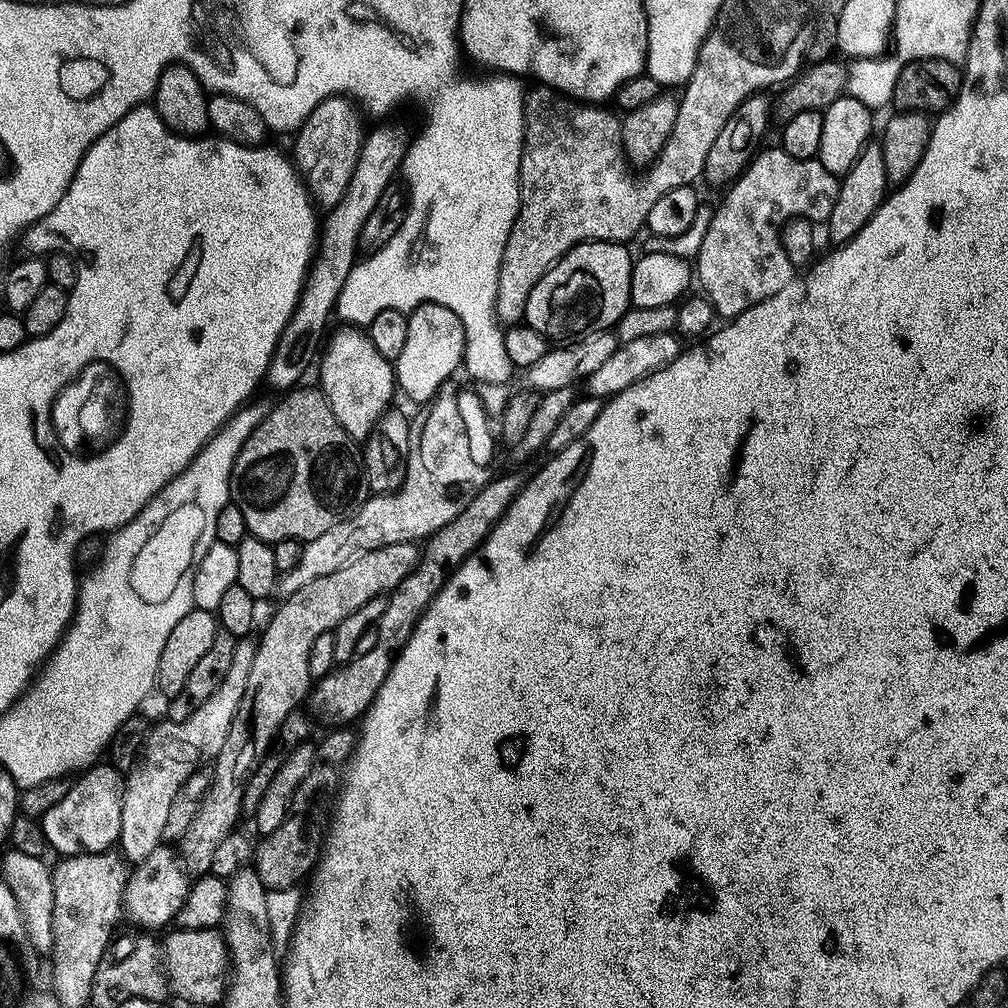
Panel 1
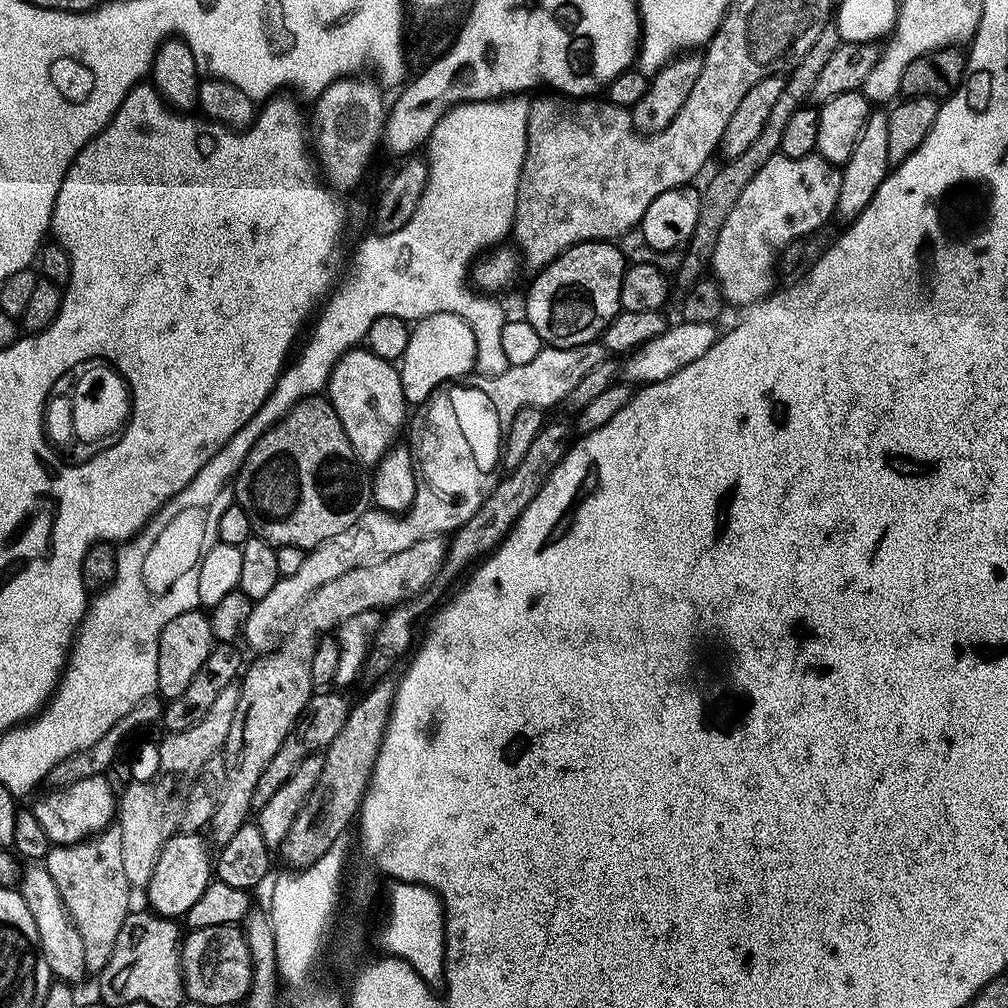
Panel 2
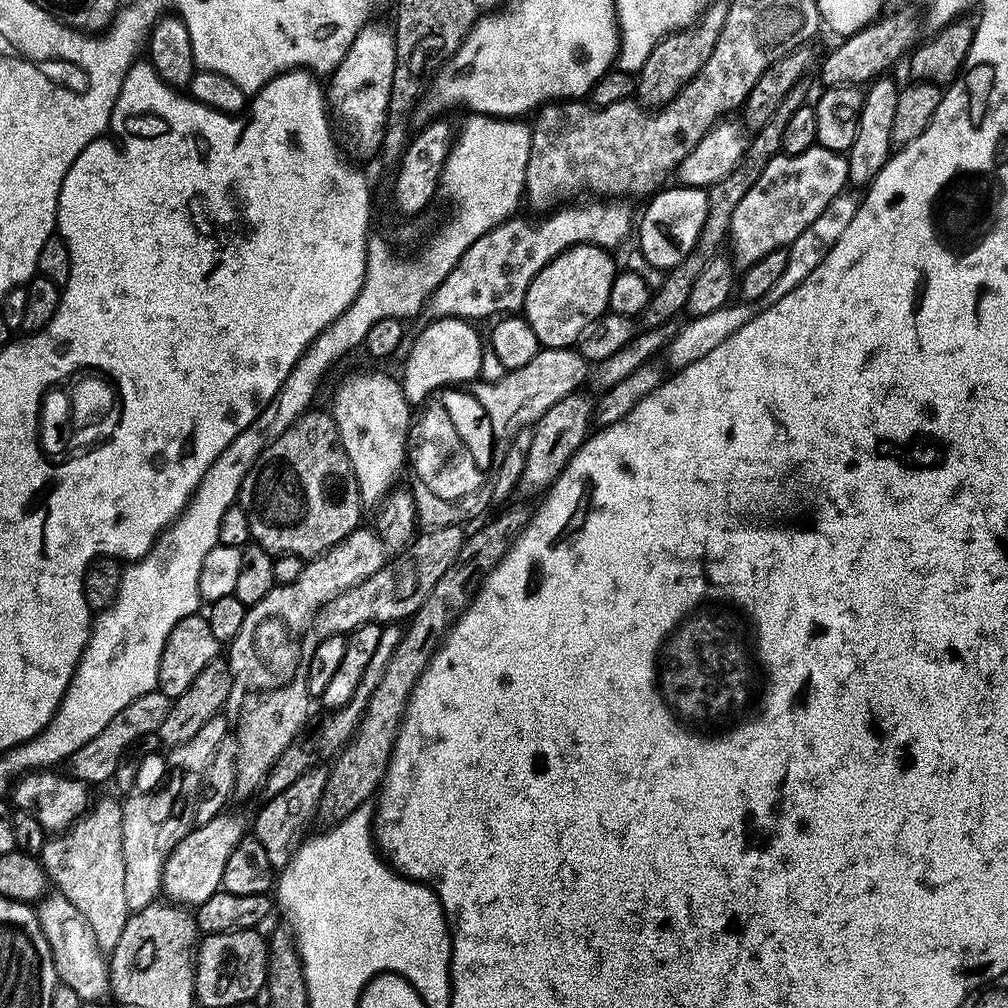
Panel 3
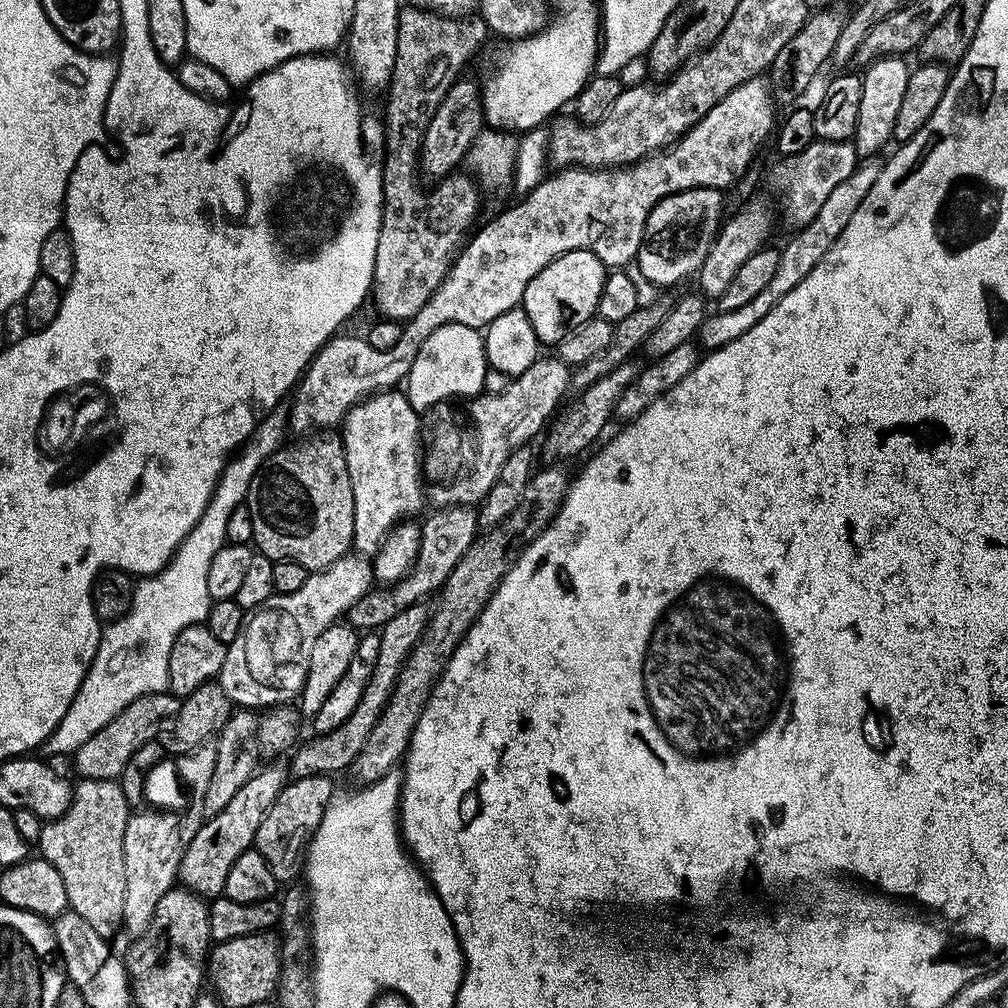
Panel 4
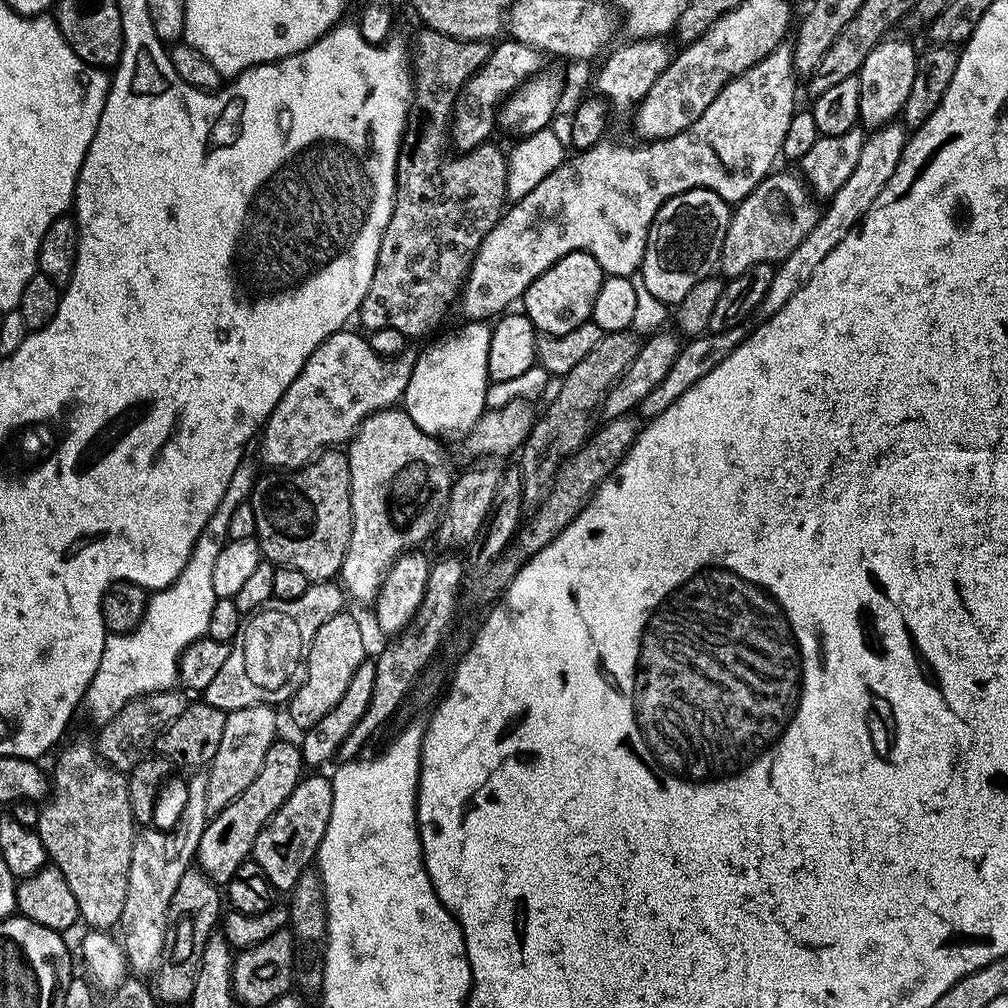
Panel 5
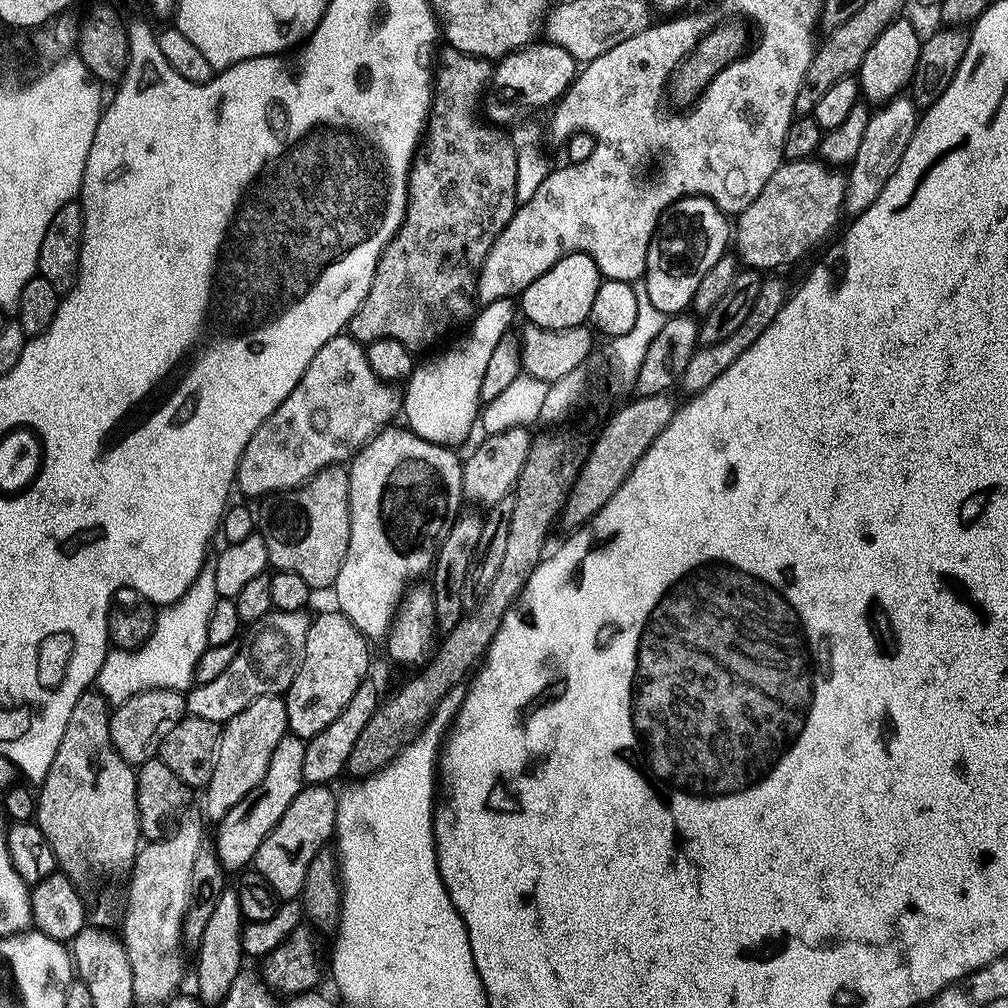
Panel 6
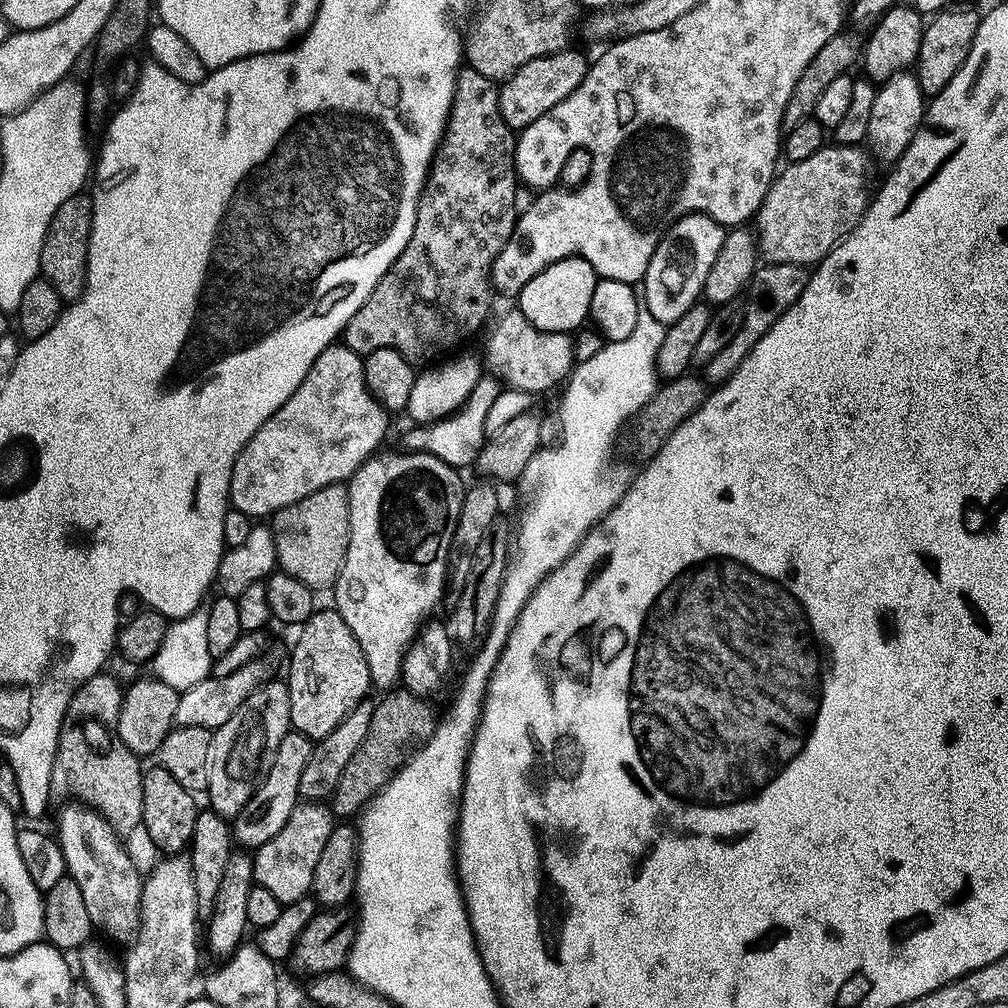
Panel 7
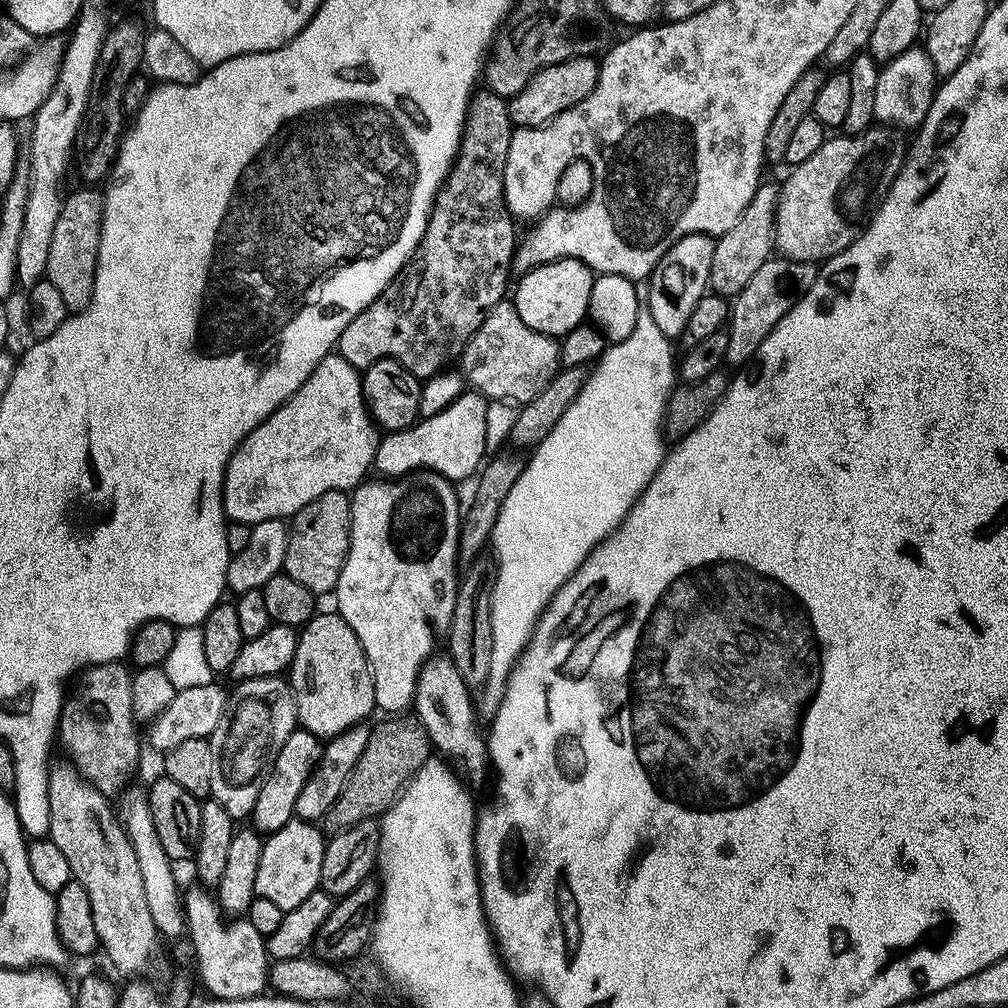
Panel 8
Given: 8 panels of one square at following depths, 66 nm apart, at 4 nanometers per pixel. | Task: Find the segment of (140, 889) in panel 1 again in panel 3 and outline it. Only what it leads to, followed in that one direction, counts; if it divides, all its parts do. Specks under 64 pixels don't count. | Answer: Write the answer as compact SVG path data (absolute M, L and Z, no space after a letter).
M221 814L210 822L193 827L191 832L174 846L170 858L166 858L166 866L162 870L160 883L163 895L173 904L181 906L199 906L213 894L221 891L222 870L226 870L226 858L234 851L234 846L244 839L246 829L240 816Z

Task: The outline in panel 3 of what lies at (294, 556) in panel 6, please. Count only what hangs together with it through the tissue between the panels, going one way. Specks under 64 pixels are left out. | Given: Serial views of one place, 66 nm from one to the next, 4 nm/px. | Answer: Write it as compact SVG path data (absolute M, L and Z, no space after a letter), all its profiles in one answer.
M316 411L305 412L288 427L286 434L274 438L274 442L258 454L240 487L238 502L242 510L246 510L246 518L250 518L252 540L261 544L273 557L301 556L307 562L329 552L362 524L358 478L340 441L338 426L327 411Z

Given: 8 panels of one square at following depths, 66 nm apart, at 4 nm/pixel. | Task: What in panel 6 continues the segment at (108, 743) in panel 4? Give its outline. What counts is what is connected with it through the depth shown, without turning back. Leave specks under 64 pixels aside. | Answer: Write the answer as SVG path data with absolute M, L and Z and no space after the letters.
M151 688L134 694L126 702L111 709L110 738L125 762L139 766L148 760L157 759L162 738L166 738L166 734L170 734L170 730L174 730L176 723L186 715L185 697L185 693L169 688Z

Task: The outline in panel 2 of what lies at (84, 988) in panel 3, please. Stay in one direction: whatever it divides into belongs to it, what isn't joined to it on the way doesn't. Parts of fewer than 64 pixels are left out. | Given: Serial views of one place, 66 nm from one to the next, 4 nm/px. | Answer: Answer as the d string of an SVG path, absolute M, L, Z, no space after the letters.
M25 867L18 881L18 891L26 902L26 910L30 910L30 918L34 918L34 926L38 926L42 954L46 958L46 966L50 966L53 977L60 982L77 982L76 980L86 976L82 938L68 917L62 896L58 894L58 886L54 886L54 878L50 878L47 868Z

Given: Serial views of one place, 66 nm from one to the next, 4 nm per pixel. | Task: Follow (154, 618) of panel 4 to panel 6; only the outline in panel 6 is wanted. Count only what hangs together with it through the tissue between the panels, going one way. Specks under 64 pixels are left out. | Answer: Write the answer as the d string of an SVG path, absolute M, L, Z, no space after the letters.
M208 562L182 598L157 611L153 632L140 648L109 651L96 675L95 691L112 706L126 702L134 694L151 688L169 688L175 692L187 693L196 678L198 658L202 658L210 646L206 638L206 625L210 623L210 613L214 611L217 598L214 563Z

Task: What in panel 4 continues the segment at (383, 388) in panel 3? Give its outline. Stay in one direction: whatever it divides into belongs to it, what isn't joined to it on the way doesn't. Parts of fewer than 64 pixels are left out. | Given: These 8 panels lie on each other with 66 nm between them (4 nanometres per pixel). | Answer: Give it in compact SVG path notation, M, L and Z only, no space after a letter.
M400 390L377 392L348 411L342 425L342 439L350 482L354 486L354 548L357 553L375 553L401 520L419 517L424 500L426 504L420 420L421 413L413 410L407 395Z

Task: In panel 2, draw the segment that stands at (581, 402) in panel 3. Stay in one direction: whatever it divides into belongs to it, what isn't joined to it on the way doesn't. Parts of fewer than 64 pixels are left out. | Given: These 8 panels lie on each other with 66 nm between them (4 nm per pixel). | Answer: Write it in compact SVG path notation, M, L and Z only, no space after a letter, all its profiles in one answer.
M549 419L541 428L538 438L534 438L530 450L526 450L522 462L518 462L518 466L514 466L507 474L504 474L508 476L501 475L497 479L494 490L486 498L486 502L478 512L457 532L451 533L444 553L444 565L438 570L431 585L424 588L416 597L396 605L395 608L389 609L385 613L383 624L376 635L376 642L366 665L367 671L373 672L373 677L383 677L387 673L384 671L393 662L398 661L408 650L411 651L416 622L439 600L442 591L451 584L455 576L460 575L464 570L466 572L479 558L499 547L501 540L516 524L516 519L520 517L522 510L526 510L526 506L530 506L530 502L534 502L534 494L538 494L538 490L542 490L544 479L552 473L554 466L558 466L558 462L562 462L569 447L567 426L560 420Z

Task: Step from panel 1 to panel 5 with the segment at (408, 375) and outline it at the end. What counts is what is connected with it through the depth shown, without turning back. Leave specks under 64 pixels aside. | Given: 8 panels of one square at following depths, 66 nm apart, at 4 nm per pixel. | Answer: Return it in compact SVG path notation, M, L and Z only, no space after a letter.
M464 322L457 332L436 340L423 353L416 357L416 365L412 367L410 382L404 391L403 411L407 412L414 426L426 434L437 438L457 436L463 438L471 432L486 411L484 399L490 383L488 379L488 355L490 354L490 338L492 329L484 322Z

